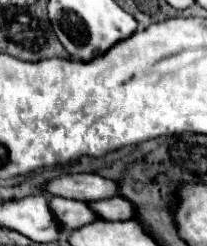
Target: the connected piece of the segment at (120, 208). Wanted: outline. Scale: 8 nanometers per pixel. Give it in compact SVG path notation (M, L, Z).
M124 197L94 201L94 203L90 203L90 207L94 211L98 211L100 219L108 219L108 221L128 221L138 213L138 207Z

